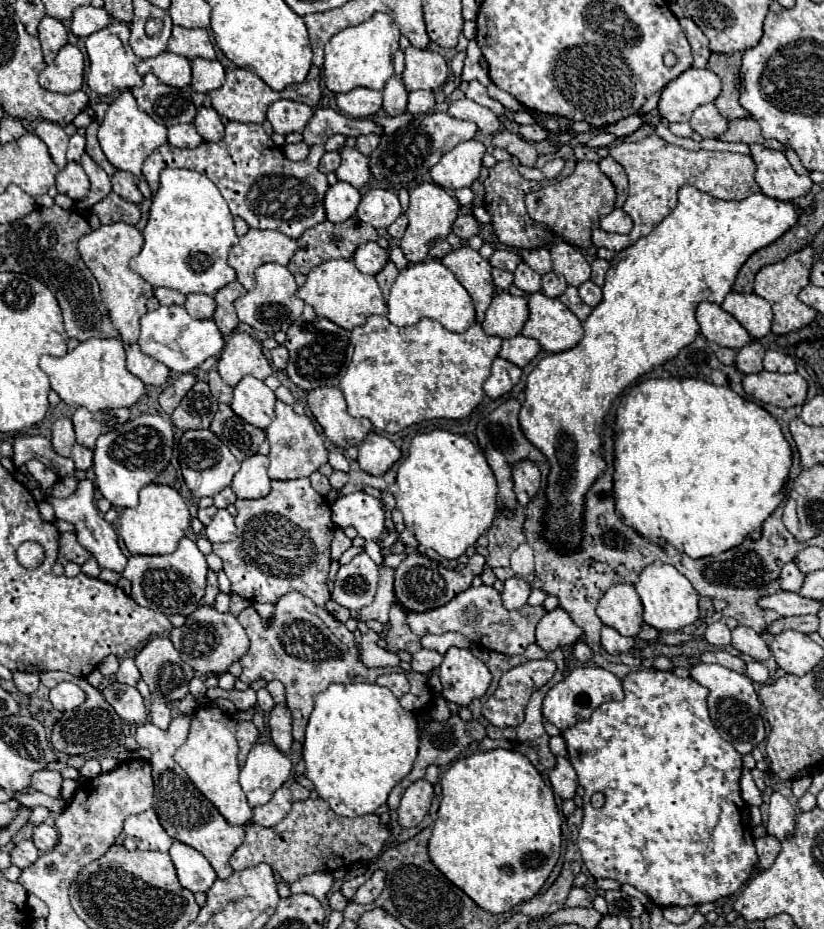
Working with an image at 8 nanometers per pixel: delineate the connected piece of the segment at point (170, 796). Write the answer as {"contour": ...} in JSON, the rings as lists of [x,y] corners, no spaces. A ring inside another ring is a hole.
{"contour":[[[198,705],[194,711],[174,717],[168,729],[160,729],[150,721],[140,723],[136,727],[136,741],[140,747],[146,747],[152,751],[150,765],[152,765],[152,777],[154,777],[154,789],[156,789],[152,807],[158,813],[162,827],[172,839],[200,851],[218,873],[218,879],[226,879],[232,875],[232,867],[228,865],[228,859],[236,851],[236,847],[244,841],[244,829],[240,825],[228,825],[226,819],[218,813],[218,809],[196,789],[196,785],[188,779],[182,767],[174,761],[174,753],[178,751],[178,747],[186,741],[190,733],[190,723],[196,711],[198,711]]]}

